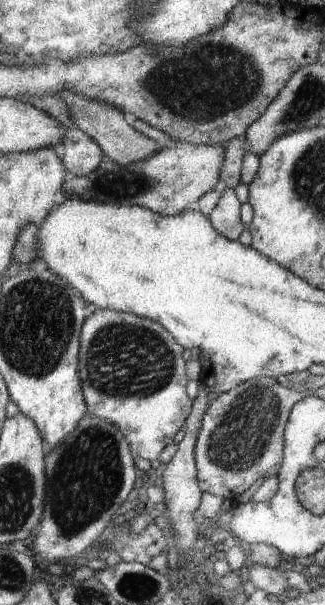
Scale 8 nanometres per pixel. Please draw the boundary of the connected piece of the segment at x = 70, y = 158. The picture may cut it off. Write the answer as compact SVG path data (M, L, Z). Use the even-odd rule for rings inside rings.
M76 127L66 129L61 142L62 165L73 177L89 176L106 160L98 144Z

